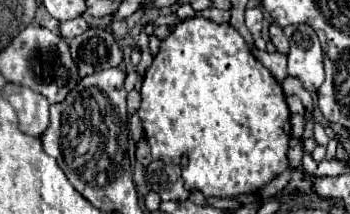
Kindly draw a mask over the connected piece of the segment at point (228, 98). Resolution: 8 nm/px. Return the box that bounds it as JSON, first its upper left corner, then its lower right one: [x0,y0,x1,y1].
[139,16,291,198]

